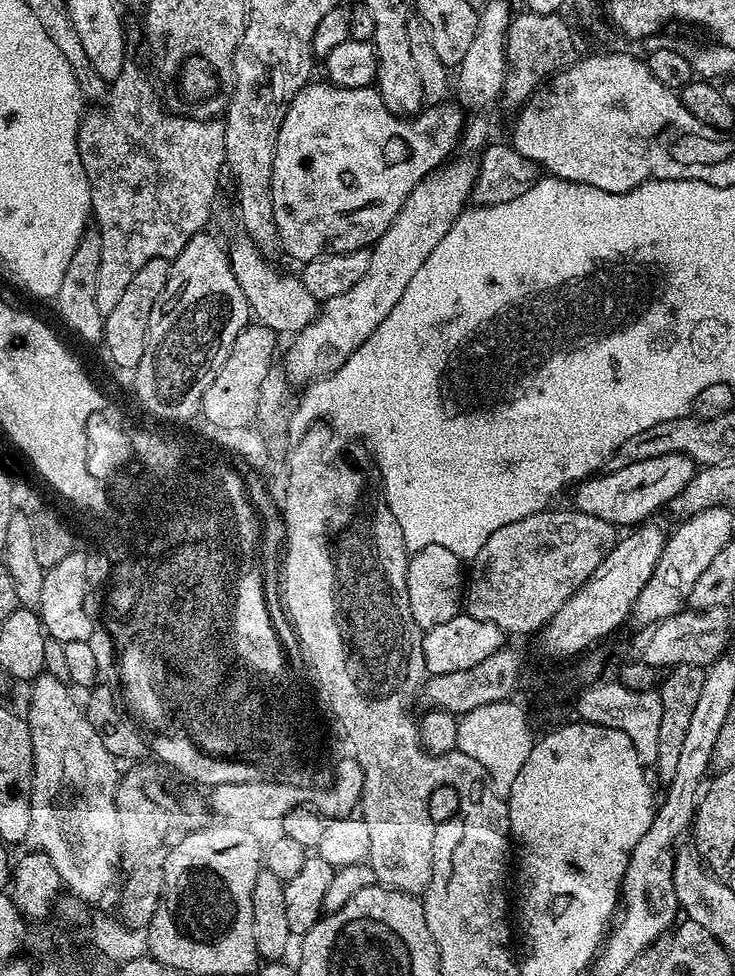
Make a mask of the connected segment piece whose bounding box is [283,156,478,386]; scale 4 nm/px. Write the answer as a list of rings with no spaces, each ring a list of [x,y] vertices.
[[[468,156],[456,159],[449,159],[421,184],[413,184],[411,192],[405,195],[402,210],[398,210],[386,234],[371,245],[370,267],[366,274],[362,274],[350,290],[323,301],[314,320],[291,337],[292,345],[284,356],[283,372],[289,381],[297,380],[304,386],[329,372],[338,371],[346,358],[382,326],[386,314],[398,306],[398,298],[402,298],[406,286],[410,286],[410,278],[414,278],[422,262],[434,254],[434,246],[446,238],[450,226],[454,226],[469,203],[478,164],[473,157],[472,160]]]

